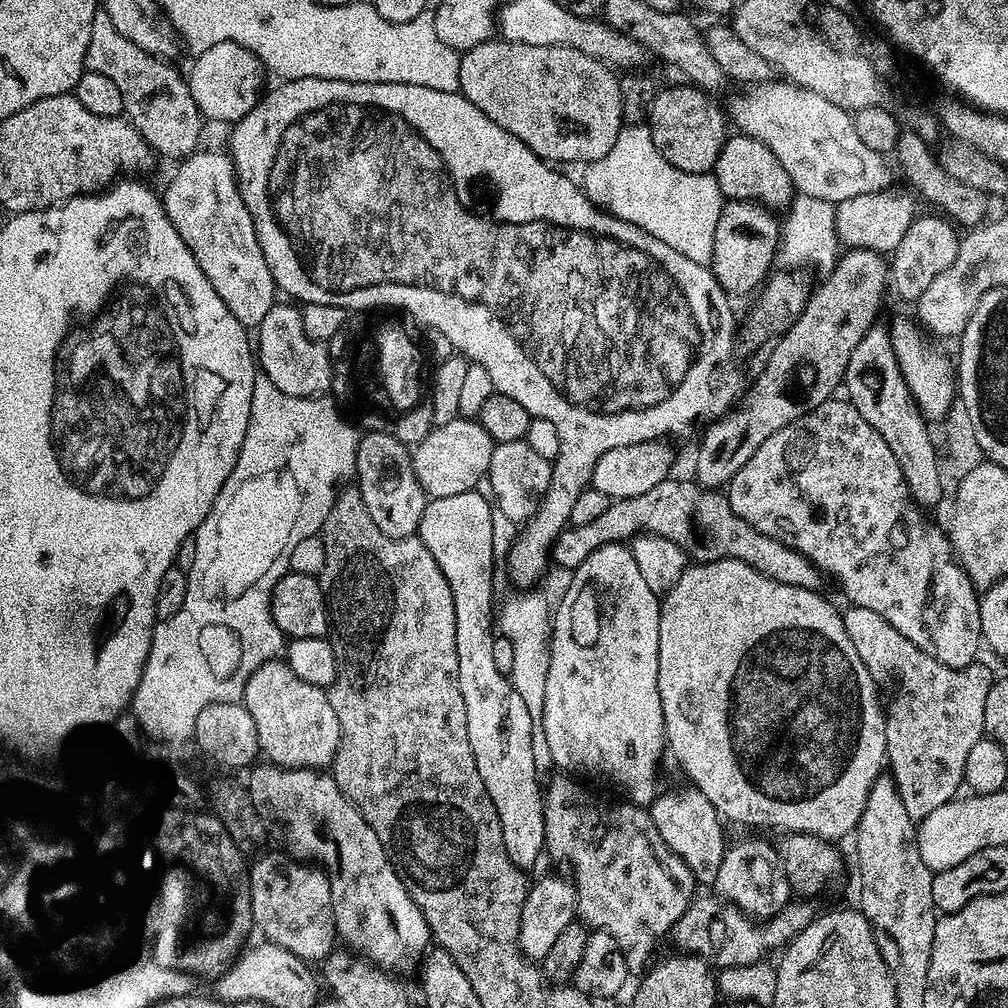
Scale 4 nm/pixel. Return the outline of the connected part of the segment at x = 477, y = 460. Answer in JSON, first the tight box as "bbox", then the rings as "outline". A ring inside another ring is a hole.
{"bbox":[411,418,494,497],"outline":[[[472,418],[438,424],[411,453],[414,474],[429,497],[449,496],[473,491],[480,479],[487,477],[494,442],[486,430]]]}

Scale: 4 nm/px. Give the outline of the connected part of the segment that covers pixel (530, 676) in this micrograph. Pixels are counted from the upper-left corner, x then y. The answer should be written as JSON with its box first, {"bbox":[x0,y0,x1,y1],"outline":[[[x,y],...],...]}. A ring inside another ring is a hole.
{"bbox":[494,591,551,722],"outline":[[[521,591],[506,595],[497,603],[494,620],[499,635],[510,641],[514,659],[509,672],[514,690],[521,695],[522,702],[529,710],[534,722],[539,721],[544,713],[546,676],[549,673],[549,650],[551,648],[551,611],[544,607],[540,596],[521,596]]]}

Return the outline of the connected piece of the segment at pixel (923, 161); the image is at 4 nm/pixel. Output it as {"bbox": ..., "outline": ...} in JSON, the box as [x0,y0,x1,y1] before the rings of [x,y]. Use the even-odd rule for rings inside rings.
{"bbox":[894,130,990,230],"outline":[[[904,130],[896,137],[894,157],[902,175],[908,179],[908,184],[928,204],[937,208],[937,213],[945,212],[947,219],[953,225],[961,224],[964,230],[979,228],[985,223],[990,196],[982,190],[974,190],[969,186],[957,184],[940,168],[937,157],[928,153],[929,145],[914,131]],[[940,211],[940,212],[939,212]],[[952,220],[953,221],[952,221]],[[956,223],[956,224],[955,224]]]}

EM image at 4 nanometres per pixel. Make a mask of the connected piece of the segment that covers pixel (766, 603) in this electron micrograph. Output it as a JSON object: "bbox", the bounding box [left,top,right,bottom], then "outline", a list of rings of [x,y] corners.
{"bbox":[658,560,886,842],"outline":[[[714,560],[696,562],[684,569],[682,578],[673,588],[663,593],[660,601],[660,625],[658,626],[658,694],[662,698],[662,714],[664,715],[664,739],[667,751],[684,767],[689,776],[691,787],[697,788],[706,798],[710,798],[716,811],[725,821],[733,820],[736,824],[753,824],[756,828],[785,828],[785,833],[804,832],[808,836],[820,836],[829,842],[839,841],[839,836],[855,833],[856,824],[862,818],[862,810],[870,794],[870,786],[882,775],[886,764],[884,751],[884,724],[864,724],[864,736],[860,736],[860,752],[856,752],[856,760],[852,760],[852,768],[848,768],[848,776],[836,784],[836,788],[828,788],[824,796],[816,796],[812,804],[772,804],[772,800],[764,800],[764,796],[756,796],[748,784],[744,784],[744,776],[736,772],[736,764],[732,764],[732,752],[728,752],[728,732],[724,732],[724,692],[728,692],[728,680],[732,680],[732,668],[736,668],[736,660],[740,660],[740,652],[752,644],[752,640],[760,640],[764,632],[772,632],[772,628],[784,628],[784,624],[812,624],[812,628],[820,628],[824,636],[832,636],[836,644],[844,644],[848,648],[848,656],[852,656],[852,664],[856,664],[856,672],[865,672],[869,665],[858,658],[858,650],[854,650],[854,642],[850,642],[850,634],[846,634],[844,617],[841,609],[835,608],[819,591],[811,592],[798,586],[786,586],[766,578],[758,570],[746,566],[746,562],[737,560]]]}

